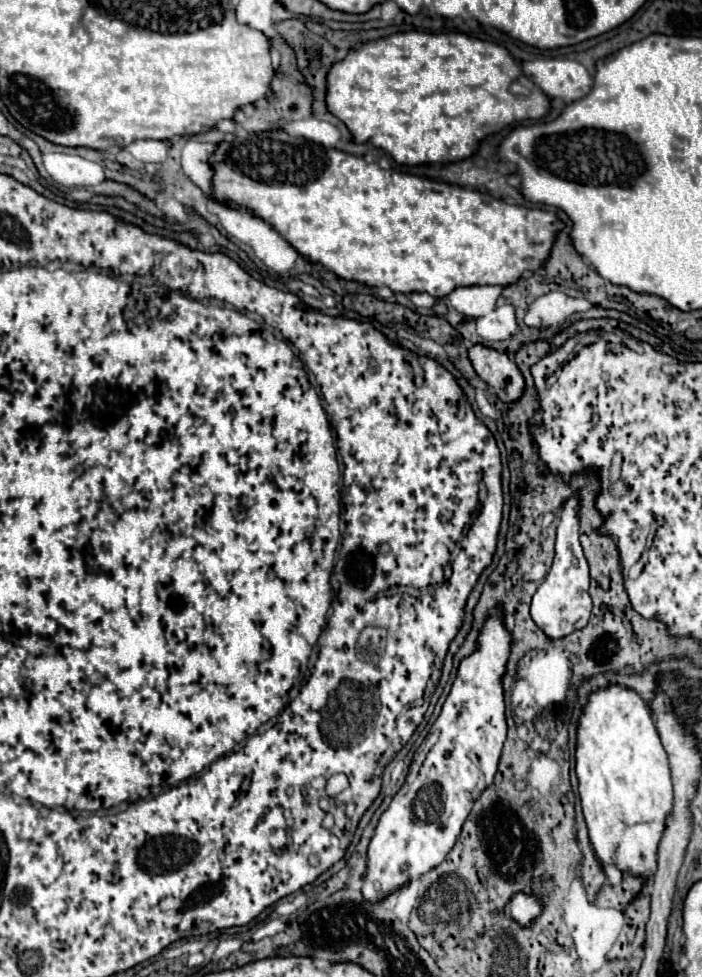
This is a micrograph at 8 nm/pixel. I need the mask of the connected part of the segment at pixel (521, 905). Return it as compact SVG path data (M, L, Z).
M516 892L508 904L506 914L520 926L530 926L542 914L542 900L530 892Z

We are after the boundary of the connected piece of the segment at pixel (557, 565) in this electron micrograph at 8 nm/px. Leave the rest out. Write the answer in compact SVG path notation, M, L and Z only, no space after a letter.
M572 494L572 498L568 498L566 504L562 506L562 514L558 520L558 548L552 570L542 582L542 586L536 590L532 600L532 610L530 610L532 618L550 638L562 638L572 634L574 630L584 628L592 610L590 594L588 594L588 584L590 584L588 562L578 542L578 530L580 530L578 512L580 512L580 498L578 494Z

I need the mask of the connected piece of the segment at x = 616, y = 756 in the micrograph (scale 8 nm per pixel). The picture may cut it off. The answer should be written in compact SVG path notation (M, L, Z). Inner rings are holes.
M608 684L606 688L598 688L588 696L576 730L576 776L578 794L596 858L602 864L620 868L622 872L650 878L654 874L656 848L666 826L666 816L672 810L674 796L668 756L658 738L652 710L634 690L620 684Z

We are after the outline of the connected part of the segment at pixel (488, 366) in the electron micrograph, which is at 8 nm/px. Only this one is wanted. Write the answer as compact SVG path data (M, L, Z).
M476 344L470 348L470 360L474 362L476 374L490 388L494 388L502 402L518 402L522 398L526 382L508 354L500 354L492 348Z

